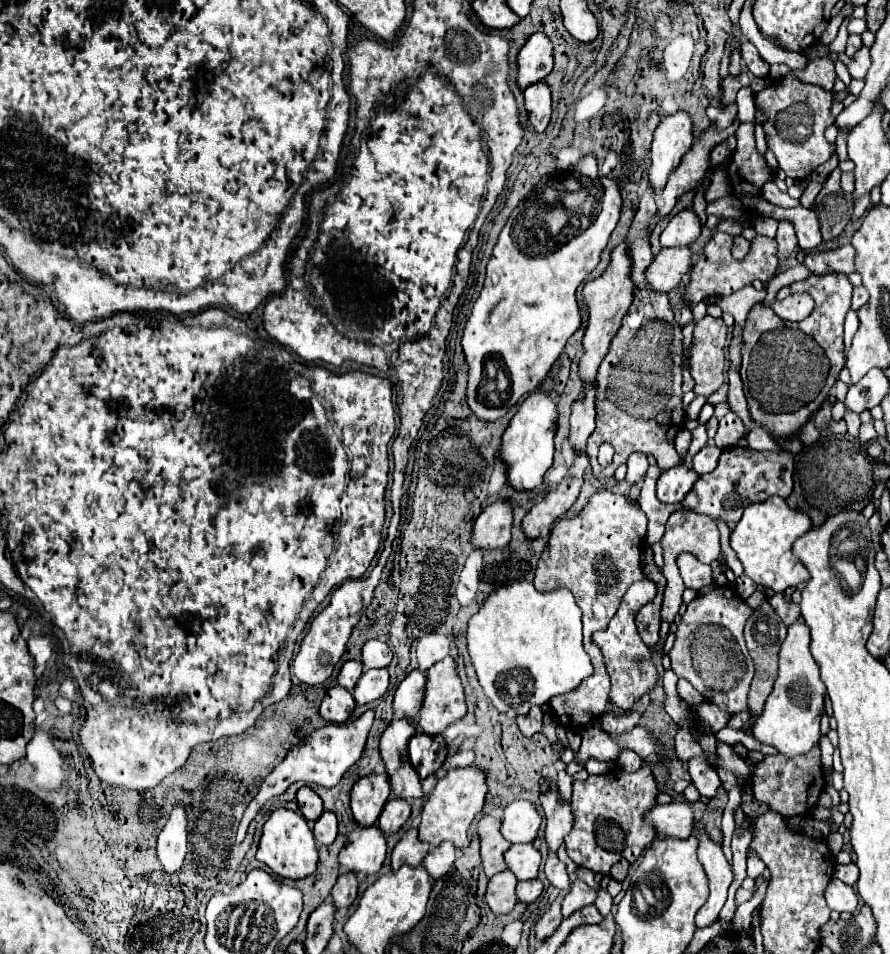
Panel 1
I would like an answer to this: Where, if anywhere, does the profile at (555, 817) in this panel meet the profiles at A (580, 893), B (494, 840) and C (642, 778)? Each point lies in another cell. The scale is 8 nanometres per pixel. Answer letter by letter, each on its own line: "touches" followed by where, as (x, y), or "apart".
A: apart
B: apart
C: touches (573, 822)

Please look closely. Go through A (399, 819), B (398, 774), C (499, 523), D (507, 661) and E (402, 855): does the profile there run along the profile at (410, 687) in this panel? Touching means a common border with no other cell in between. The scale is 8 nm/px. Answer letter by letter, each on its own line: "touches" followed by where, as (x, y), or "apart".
A: apart
B: touches (406, 716)
C: apart
D: apart
E: apart

